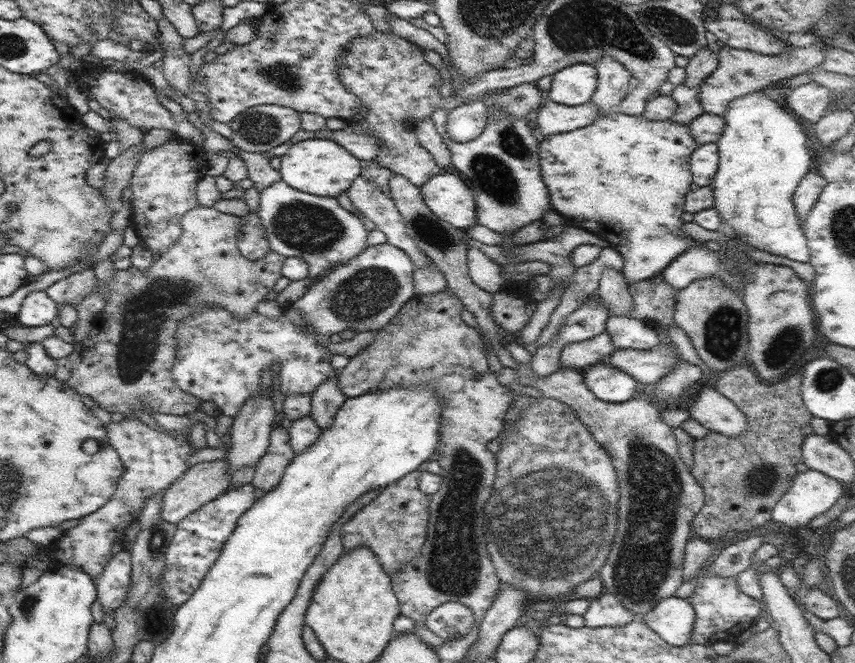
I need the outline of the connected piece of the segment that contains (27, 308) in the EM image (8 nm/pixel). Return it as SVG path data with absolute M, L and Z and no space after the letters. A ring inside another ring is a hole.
M34 290L24 298L17 315L19 322L24 326L44 326L50 324L58 312L59 307L46 291Z

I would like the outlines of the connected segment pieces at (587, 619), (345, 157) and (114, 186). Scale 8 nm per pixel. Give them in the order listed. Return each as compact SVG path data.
M602 593L589 600L589 607L584 614L584 625L590 628L602 626L625 626L636 617L609 593Z
M312 138L296 142L281 157L281 180L299 192L308 192L318 196L336 197L347 192L353 181L360 176L363 162L346 151L334 140Z
M138 144L128 148L127 152L122 152L107 164L106 183L101 192L104 193L106 201L111 203L112 211L117 209L117 204L122 200L122 191L128 188L138 160L146 152L144 144Z

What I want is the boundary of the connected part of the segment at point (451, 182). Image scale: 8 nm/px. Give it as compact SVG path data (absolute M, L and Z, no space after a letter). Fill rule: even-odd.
M441 172L421 188L426 206L442 222L468 229L477 224L477 206L469 185L456 174Z

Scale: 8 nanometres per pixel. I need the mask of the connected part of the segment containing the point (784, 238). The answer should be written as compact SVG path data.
M764 89L734 99L726 109L723 120L725 126L721 138L715 143L719 151L719 168L712 186L713 205L718 207L722 215L724 230L735 233L741 240L751 244L754 250L764 250L772 255L808 263L808 240L798 222L798 212L792 202L792 195L802 178L810 173L812 162L812 152L806 146L807 135L800 120L776 98L766 95Z

